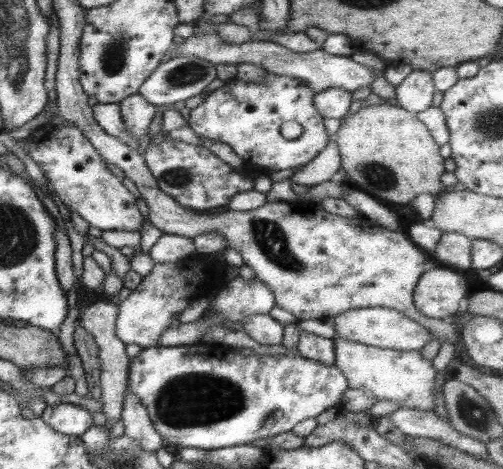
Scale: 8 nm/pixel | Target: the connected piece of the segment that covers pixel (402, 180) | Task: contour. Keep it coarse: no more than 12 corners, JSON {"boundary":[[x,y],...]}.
{"boundary":[[382,101],[342,118],[346,183],[383,203],[439,195],[437,143]]}

